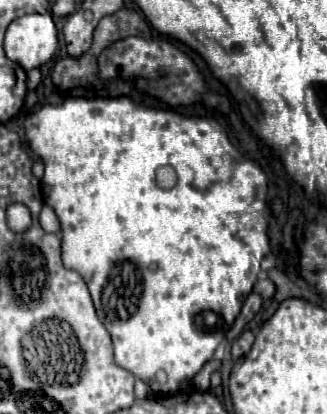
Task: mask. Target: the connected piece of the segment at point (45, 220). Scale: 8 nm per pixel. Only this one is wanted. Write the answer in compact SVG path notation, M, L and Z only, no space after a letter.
M48 205L42 207L42 211L40 211L40 225L48 233L58 233L60 231L60 221L58 221L58 217L56 217L52 207L48 207Z

